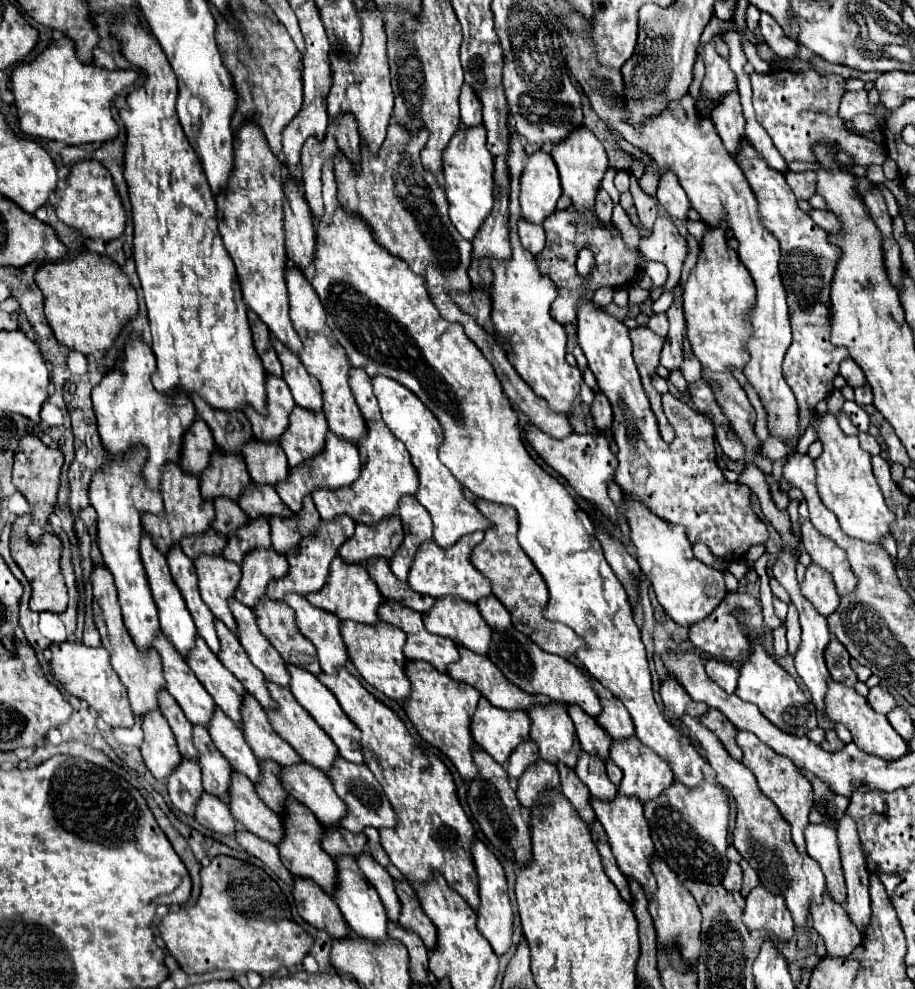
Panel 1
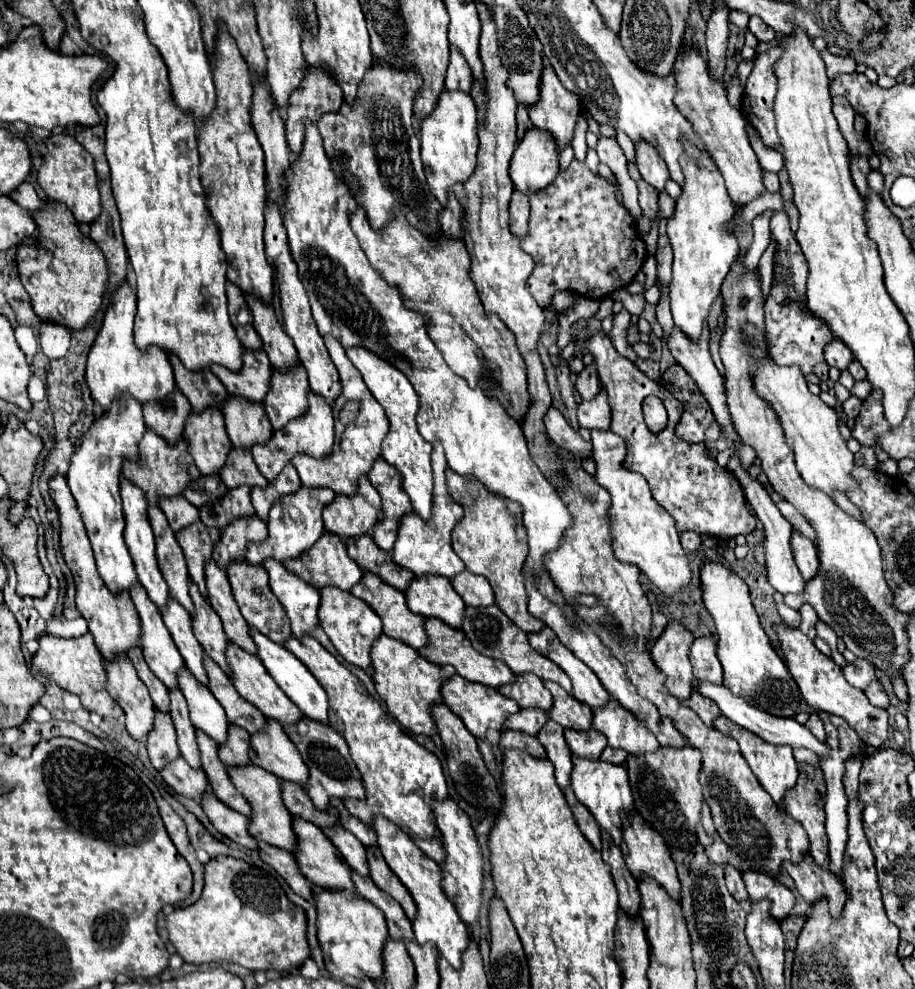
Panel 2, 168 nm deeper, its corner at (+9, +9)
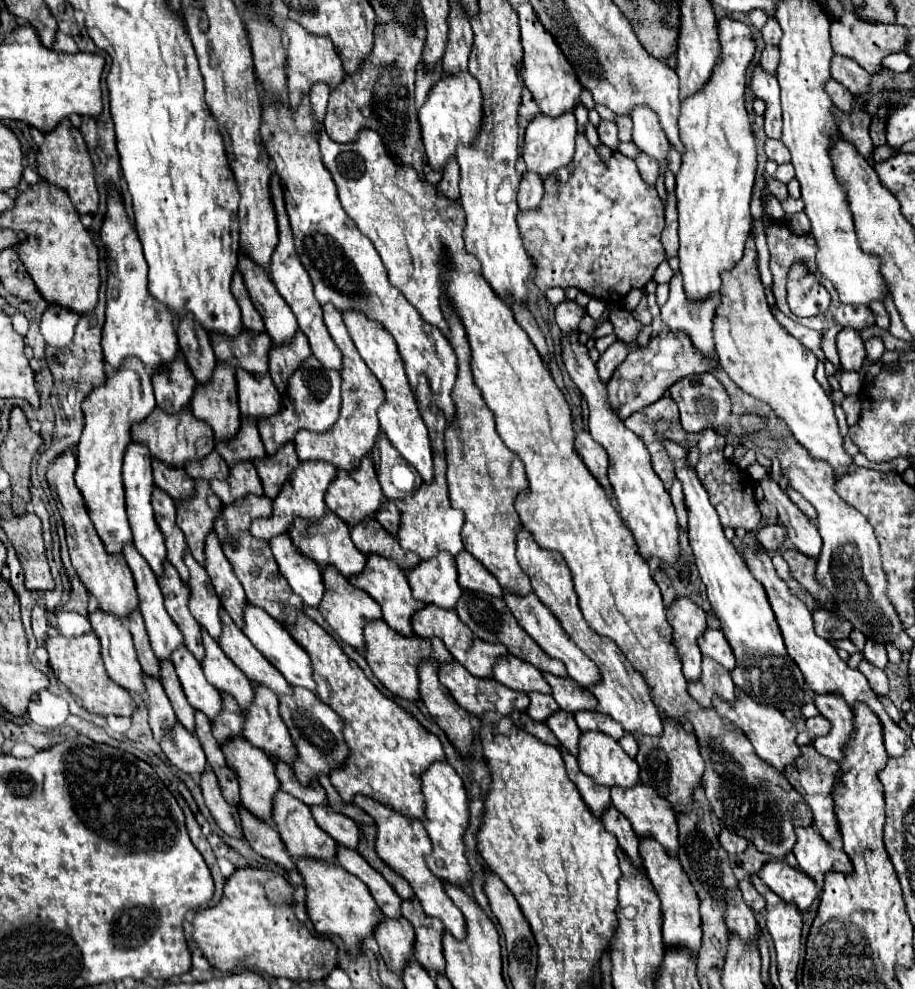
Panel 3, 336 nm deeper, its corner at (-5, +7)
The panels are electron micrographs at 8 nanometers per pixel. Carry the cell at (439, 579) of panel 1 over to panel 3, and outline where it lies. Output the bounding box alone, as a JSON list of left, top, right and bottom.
[399,382,465,560]

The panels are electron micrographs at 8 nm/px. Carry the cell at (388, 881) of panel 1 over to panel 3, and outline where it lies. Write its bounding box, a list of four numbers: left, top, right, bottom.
[311,806,361,850]

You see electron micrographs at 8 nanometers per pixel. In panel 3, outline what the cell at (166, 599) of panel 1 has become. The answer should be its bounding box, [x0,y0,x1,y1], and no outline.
[123,442,167,578]

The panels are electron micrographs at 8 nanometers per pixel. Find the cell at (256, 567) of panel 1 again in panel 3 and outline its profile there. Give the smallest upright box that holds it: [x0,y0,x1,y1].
[215,496,273,542]

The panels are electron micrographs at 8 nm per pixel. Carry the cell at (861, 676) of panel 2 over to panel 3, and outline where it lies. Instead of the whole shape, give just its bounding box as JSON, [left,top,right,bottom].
[863,640,887,668]

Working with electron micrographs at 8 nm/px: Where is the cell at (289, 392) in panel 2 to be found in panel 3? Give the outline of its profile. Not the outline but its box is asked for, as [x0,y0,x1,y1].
[269,332,311,396]

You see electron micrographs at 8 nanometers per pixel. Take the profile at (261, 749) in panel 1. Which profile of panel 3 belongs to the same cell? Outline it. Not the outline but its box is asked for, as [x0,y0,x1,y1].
[201,630,255,712]

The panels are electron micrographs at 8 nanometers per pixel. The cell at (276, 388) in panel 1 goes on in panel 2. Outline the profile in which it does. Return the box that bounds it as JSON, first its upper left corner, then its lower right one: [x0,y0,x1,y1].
[211,348,271,402]

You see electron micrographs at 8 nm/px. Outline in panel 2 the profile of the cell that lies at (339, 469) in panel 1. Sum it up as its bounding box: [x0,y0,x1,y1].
[251,390,335,480]

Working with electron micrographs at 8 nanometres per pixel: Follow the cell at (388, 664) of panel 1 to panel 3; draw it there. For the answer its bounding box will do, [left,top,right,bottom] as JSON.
[319,570,381,650]

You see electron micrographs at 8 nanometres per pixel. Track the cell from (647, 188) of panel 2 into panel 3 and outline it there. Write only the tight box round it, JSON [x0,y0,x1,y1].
[637,152,659,188]

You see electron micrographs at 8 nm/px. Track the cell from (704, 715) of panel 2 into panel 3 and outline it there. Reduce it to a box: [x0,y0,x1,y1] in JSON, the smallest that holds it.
[689,658,735,708]

